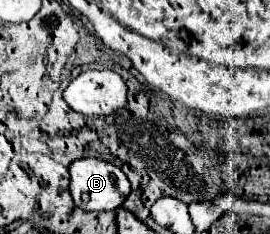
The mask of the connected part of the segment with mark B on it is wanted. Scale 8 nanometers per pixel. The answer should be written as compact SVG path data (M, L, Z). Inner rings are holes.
M81 158L77 162L73 162L73 166L69 168L71 172L71 196L75 200L75 204L81 210L87 212L115 212L117 208L123 206L125 198L131 194L131 184L127 180L127 176L113 164L97 160L97 158Z

